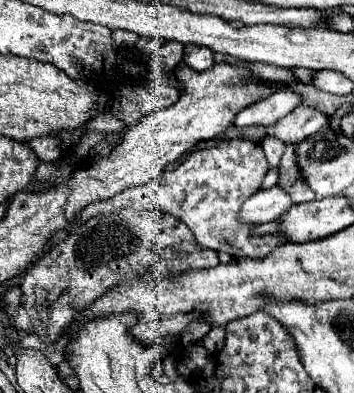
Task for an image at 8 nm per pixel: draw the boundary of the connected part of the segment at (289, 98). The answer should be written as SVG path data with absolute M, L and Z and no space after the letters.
M279 90L273 96L245 108L243 112L239 112L237 118L235 118L235 124L237 126L261 124L261 126L269 128L269 126L275 126L277 120L283 114L289 114L289 110L293 110L293 108L297 108L301 104L303 104L301 94L289 92L289 90Z

